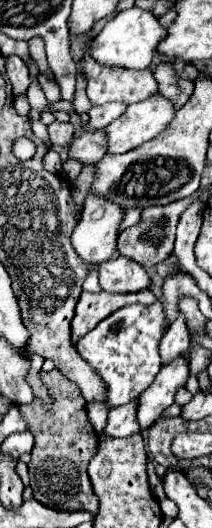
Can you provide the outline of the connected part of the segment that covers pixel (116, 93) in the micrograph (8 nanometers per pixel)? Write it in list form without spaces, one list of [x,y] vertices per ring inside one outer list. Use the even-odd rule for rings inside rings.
[[[93,38],[87,40],[85,50],[83,50],[83,58],[79,60],[79,66],[83,68],[83,76],[87,80],[87,96],[89,96],[89,100],[93,104],[99,104],[99,106],[101,104],[109,104],[109,102],[133,104],[133,102],[145,100],[153,92],[157,92],[157,82],[155,82],[153,72],[149,68],[145,68],[145,70],[129,70],[129,68],[99,64],[97,60],[93,60],[91,48],[93,48]]]

